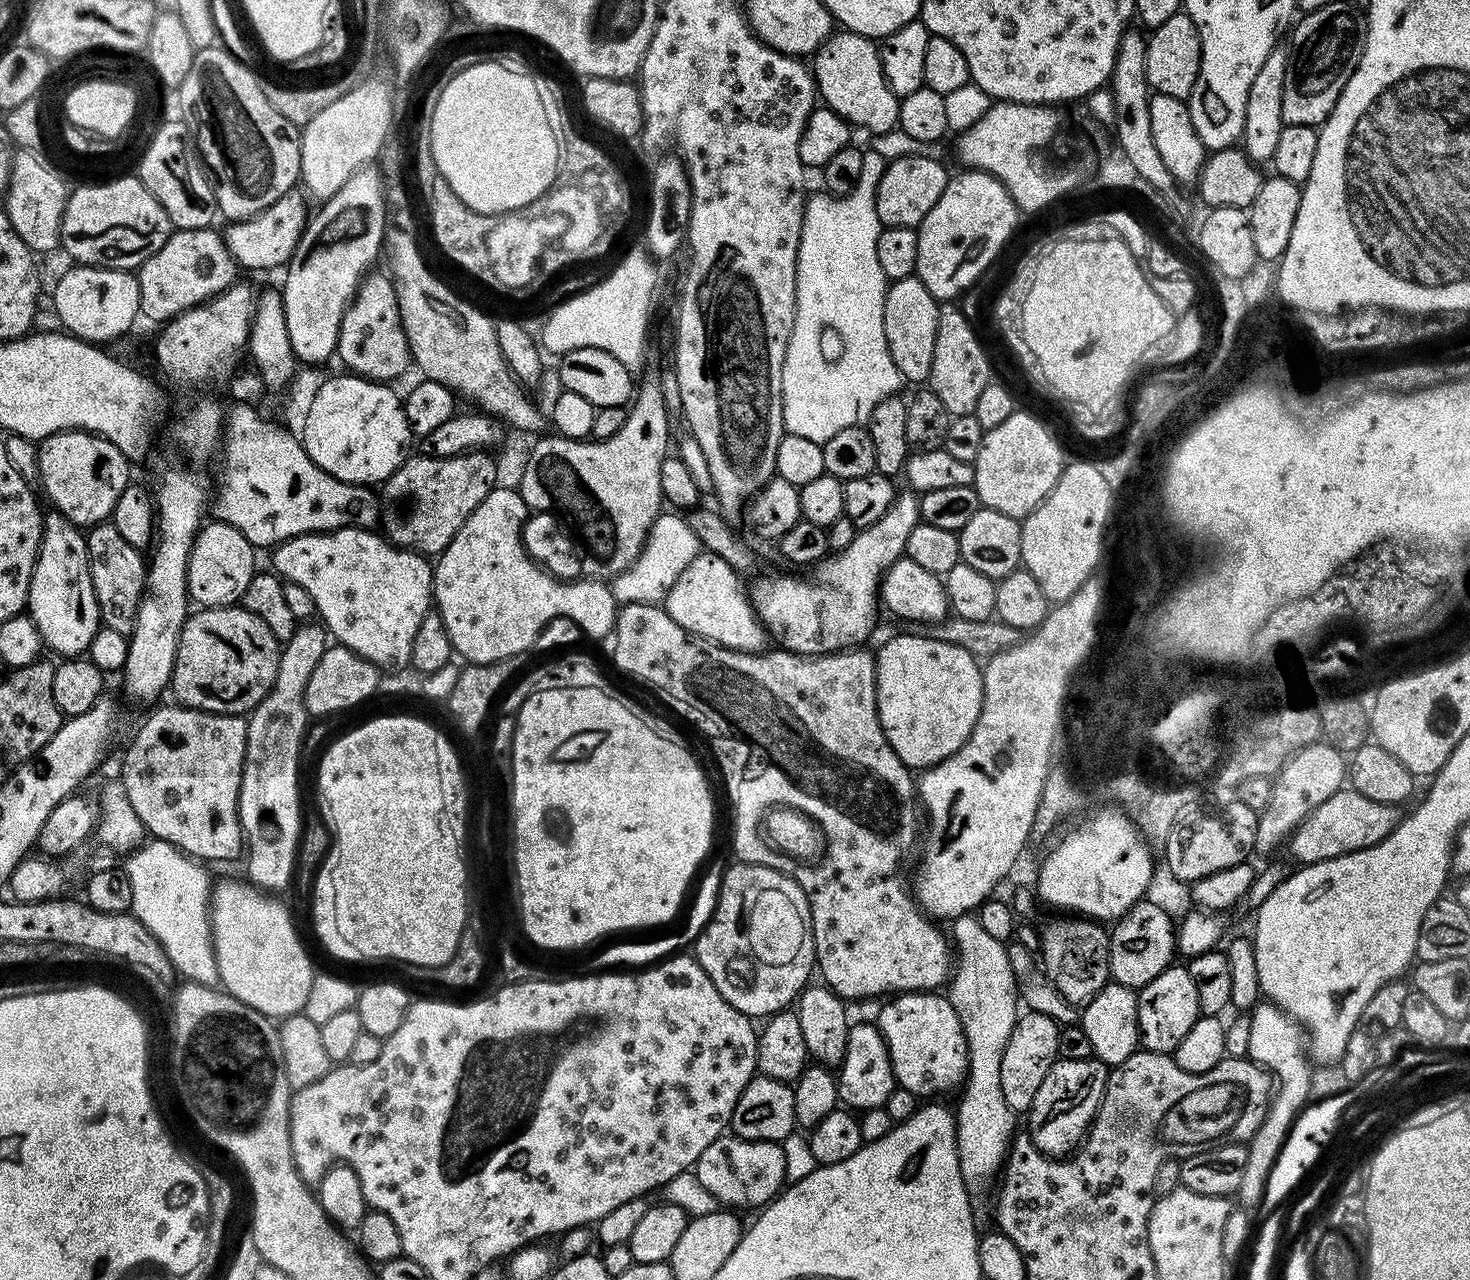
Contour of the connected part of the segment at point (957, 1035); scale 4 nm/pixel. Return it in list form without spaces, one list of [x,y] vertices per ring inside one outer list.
[[[939,991],[901,992],[891,997],[889,1004],[880,1008],[874,1017],[882,1038],[888,1047],[892,1069],[899,1087],[910,1090],[917,1098],[936,1098],[939,1092],[952,1092],[965,1083],[968,1074],[968,1040],[964,1037],[964,1027],[954,1010],[951,999]]]

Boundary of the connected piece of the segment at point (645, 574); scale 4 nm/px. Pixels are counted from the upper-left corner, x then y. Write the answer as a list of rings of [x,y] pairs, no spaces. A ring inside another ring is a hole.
[[[661,513],[647,536],[647,542],[638,559],[610,584],[617,605],[661,603],[673,588],[679,574],[702,550],[698,538],[690,530],[687,519],[680,514]]]

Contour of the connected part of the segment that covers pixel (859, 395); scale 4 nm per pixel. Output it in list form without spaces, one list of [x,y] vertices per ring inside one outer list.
[[[870,150],[865,151],[862,158],[862,174],[858,177],[854,190],[850,190],[845,196],[809,195],[804,205],[804,221],[802,222],[802,234],[798,246],[798,266],[796,267],[796,317],[782,366],[782,414],[784,415],[785,433],[793,432],[799,434],[801,438],[810,438],[810,442],[818,442],[822,445],[830,438],[834,438],[834,434],[838,434],[838,430],[846,430],[846,426],[863,425],[874,410],[874,406],[878,406],[878,402],[882,402],[882,398],[901,391],[902,377],[898,366],[894,366],[894,362],[890,358],[890,350],[886,346],[886,330],[882,326],[886,281],[882,274],[882,266],[878,266],[878,234],[882,225],[876,209],[876,190],[884,173],[885,163],[885,157],[882,158],[878,153],[870,152]]]

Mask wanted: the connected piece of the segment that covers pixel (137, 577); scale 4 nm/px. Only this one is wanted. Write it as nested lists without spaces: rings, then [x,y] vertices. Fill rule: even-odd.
[[[115,523],[97,524],[87,533],[88,559],[92,566],[92,585],[96,597],[100,599],[101,609],[121,612],[128,618],[135,617],[139,604],[143,600],[144,587],[147,582],[148,569],[141,549],[130,546],[126,538],[116,529]]]

